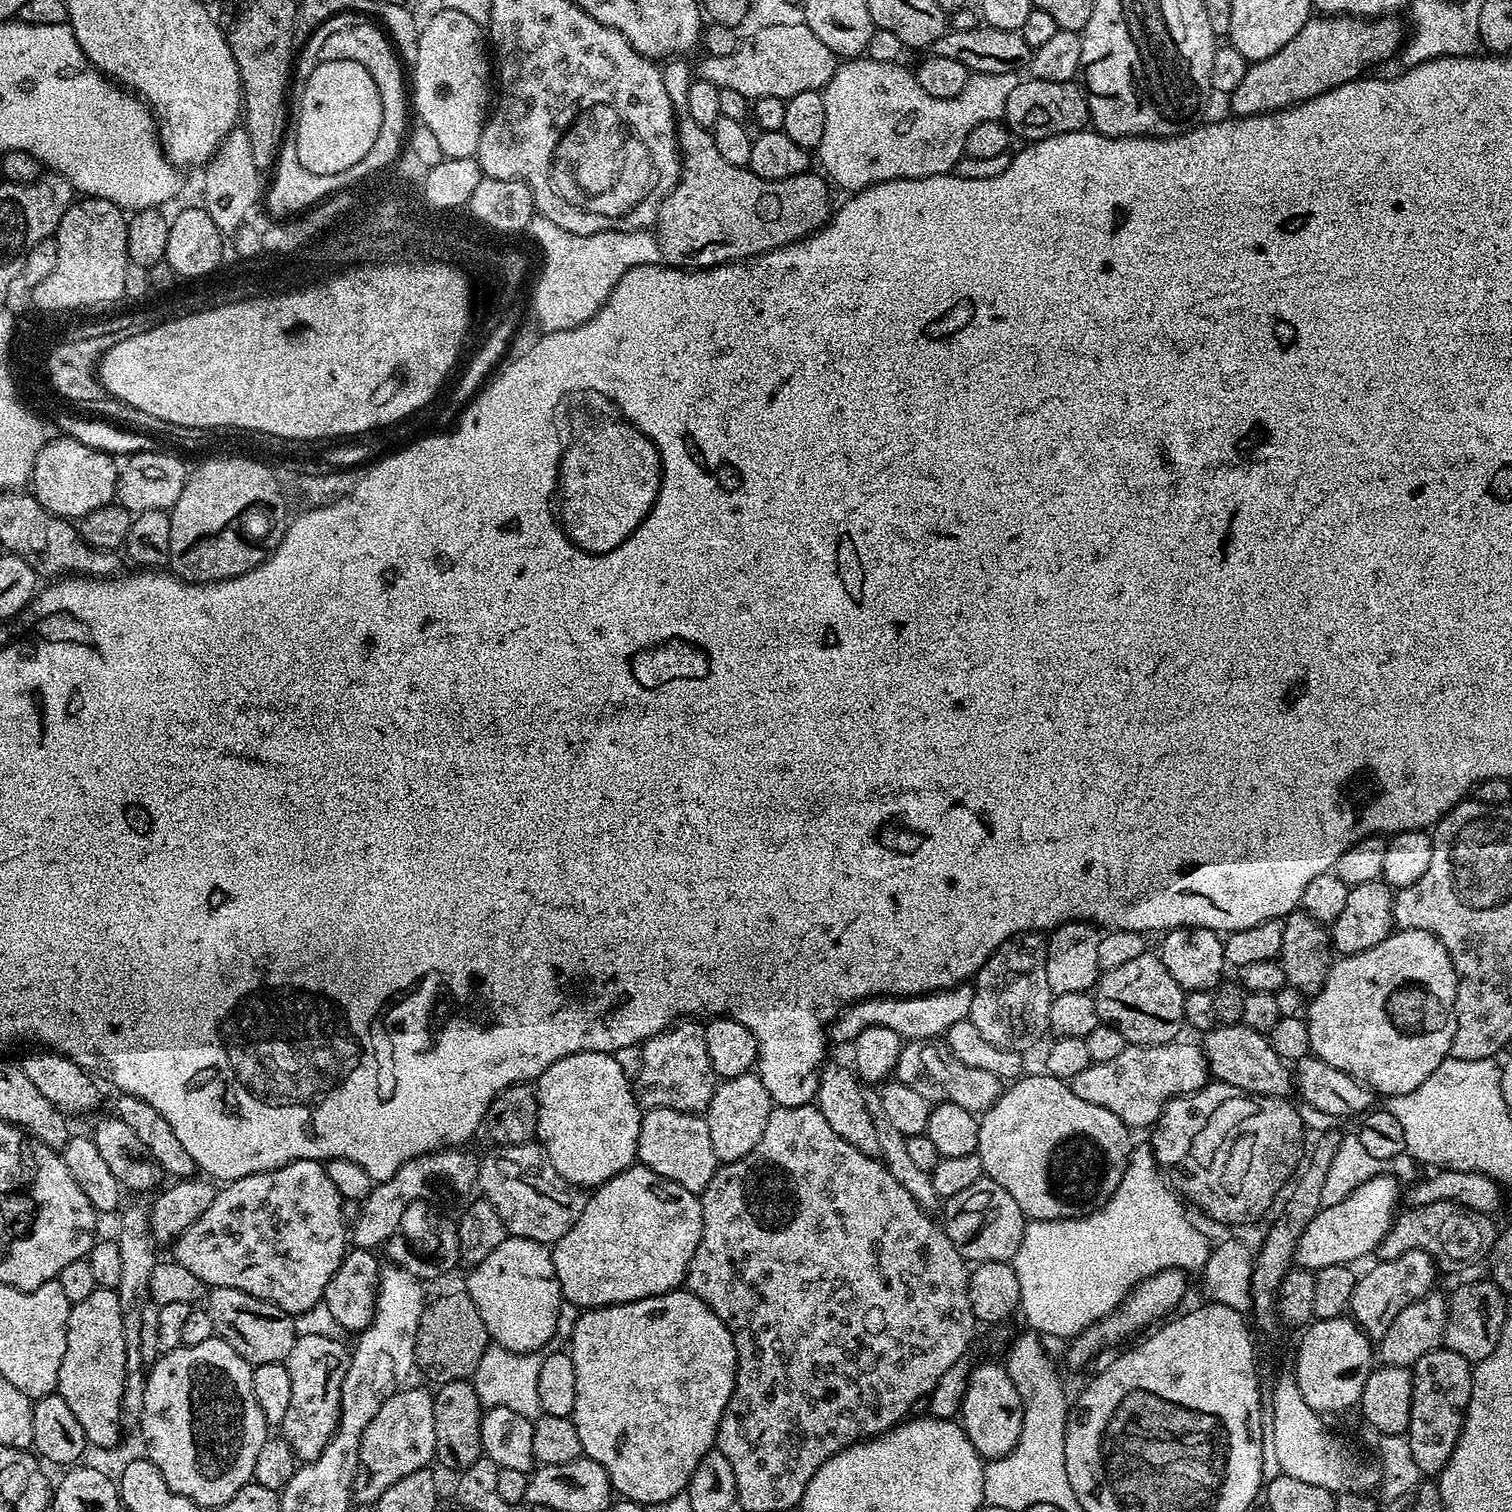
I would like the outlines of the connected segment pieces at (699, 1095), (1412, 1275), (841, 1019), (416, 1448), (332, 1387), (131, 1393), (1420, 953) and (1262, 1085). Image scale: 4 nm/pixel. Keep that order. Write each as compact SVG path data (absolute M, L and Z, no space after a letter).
M681 1018L665 1032L645 1040L639 1052L641 1064L636 1076L634 1072L634 1091L641 1109L707 1113L710 1098L716 1093L718 1077L714 1066L710 1066L710 1054L706 1054L703 1023Z
M1410 1250L1397 1260L1380 1260L1365 1276L1361 1275L1354 1286L1354 1294L1348 1307L1356 1325L1367 1334L1368 1339L1379 1342L1390 1330L1390 1322L1410 1306L1410 1302L1418 1302L1426 1293L1433 1291L1432 1284L1438 1277L1435 1260L1422 1250Z
M965 982L955 988L941 988L938 992L927 992L925 996L869 996L866 1000L855 1000L832 1021L828 1038L833 1045L851 1045L870 1026L886 1026L894 1030L901 1041L935 1041L954 1026L954 1022L967 1020L970 1004L974 1002L974 987Z
M401 1387L393 1396L386 1398L378 1414L374 1414L366 1430L362 1430L356 1477L352 1483L352 1495L357 1505L375 1505L377 1498L386 1494L394 1482L433 1463L436 1455L433 1393L424 1388L408 1387Z
M322 1334L297 1336L294 1350L286 1361L290 1370L290 1406L286 1418L278 1425L284 1440L294 1450L297 1461L318 1458L340 1421L340 1391L346 1378L349 1349L343 1339L326 1338Z
M138 1202L123 1209L120 1222L120 1232L116 1234L116 1241L120 1250L121 1273L120 1280L115 1286L118 1294L118 1302L121 1306L121 1319L123 1341L126 1343L126 1375L124 1376L123 1404L121 1409L125 1415L138 1416L145 1404L145 1362L141 1356L141 1342L139 1341L142 1331L142 1310L149 1299L149 1280L153 1267L158 1263L156 1256L156 1243L149 1230L150 1211L149 1205Z
M1396 930L1362 954L1340 956L1322 990L1311 997L1306 1008L1311 1055L1361 1080L1384 1098L1418 1090L1440 1063L1449 1059L1456 1029L1456 978L1446 946L1426 930Z
M1244 1023L1217 1026L1203 1033L1202 1047L1209 1073L1219 1083L1250 1092L1253 1096L1288 1098L1294 1092L1294 1072L1268 1043L1267 1035L1247 1028Z

